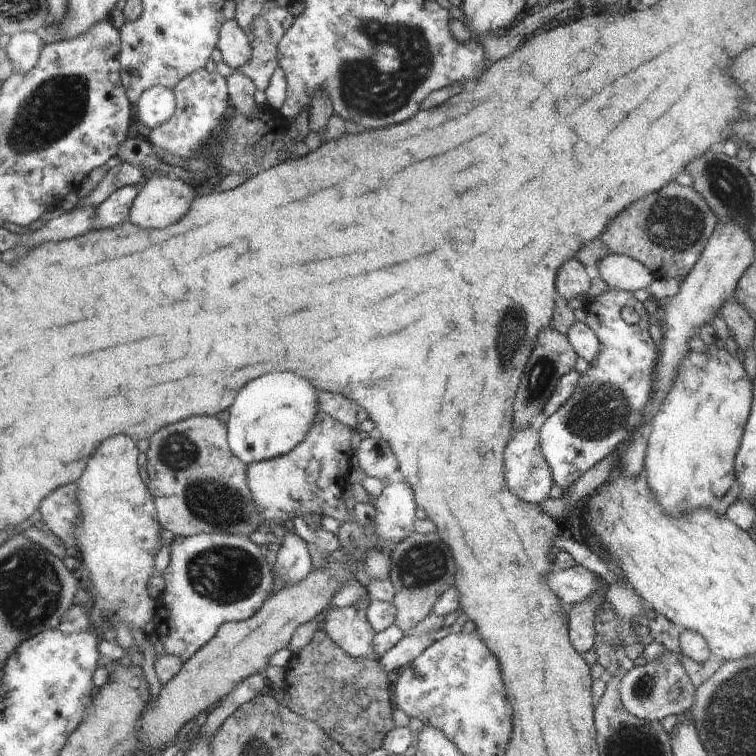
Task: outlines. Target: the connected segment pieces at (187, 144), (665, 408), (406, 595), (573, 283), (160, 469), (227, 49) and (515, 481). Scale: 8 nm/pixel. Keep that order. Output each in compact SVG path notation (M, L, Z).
M196 70L186 76L173 88L176 98L176 112L172 118L160 126L145 130L144 137L149 141L160 158L165 153L176 154L180 158L190 158L208 142L208 138L218 130L220 122L226 120L231 111L227 82L218 71Z
M710 344L704 352L688 350L688 354L684 354L666 398L649 417L646 435L646 482L666 514L680 518L690 510L713 507L714 500L725 496L736 483L735 456L752 403L753 379L748 378L744 370L741 352L732 356L726 348Z
M410 533L402 542L398 542L390 553L389 577L391 578L395 590L392 604L396 607L395 625L402 630L404 635L416 626L420 620L424 620L432 612L432 606L440 598L443 592L446 592L450 586L454 585L455 560L449 546L446 546L437 533L420 534Z
M576 258L564 262L557 272L556 292L566 301L578 296L582 296L586 301L590 284L592 282L585 266Z
M198 415L186 418L152 434L146 452L146 468L147 487L153 496L158 522L162 529L172 532L175 537L208 532L249 537L262 524L260 510L248 488L247 464L232 454L227 441L227 424L215 416Z
M225 19L222 23L217 48L222 53L222 60L233 69L240 69L252 56L250 40L236 19Z
M528 428L515 431L503 453L506 484L509 491L526 503L540 503L549 498L550 488L555 482L552 478L550 466L542 454L538 430Z

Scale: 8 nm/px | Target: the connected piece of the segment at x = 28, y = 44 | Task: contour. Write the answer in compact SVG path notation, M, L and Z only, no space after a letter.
M20 32L10 36L8 42L8 58L12 63L14 73L30 72L37 63L40 51L44 46L42 38L30 32Z

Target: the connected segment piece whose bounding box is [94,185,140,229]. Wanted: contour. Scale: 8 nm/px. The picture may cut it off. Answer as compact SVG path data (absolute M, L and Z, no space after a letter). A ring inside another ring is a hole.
M126 186L116 190L99 204L95 210L94 220L98 224L98 229L114 228L118 224L128 220L130 207L134 198L138 196L140 186Z

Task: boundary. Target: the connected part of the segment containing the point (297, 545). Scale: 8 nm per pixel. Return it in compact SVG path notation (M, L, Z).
M286 532L277 552L272 572L287 584L298 584L312 572L313 564L306 541L297 534Z

